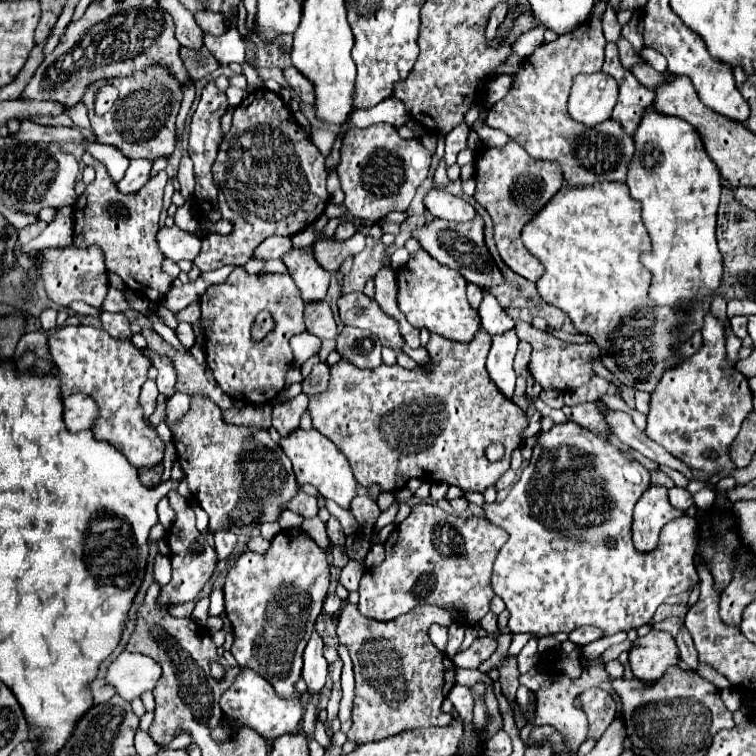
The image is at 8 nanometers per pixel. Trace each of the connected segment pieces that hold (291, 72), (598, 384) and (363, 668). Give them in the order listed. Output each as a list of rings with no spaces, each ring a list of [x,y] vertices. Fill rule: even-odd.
[[[288,67],[284,69],[284,79],[288,81],[290,89],[300,97],[300,101],[312,105],[314,103],[314,91],[312,91],[312,85],[306,77],[302,77],[302,73],[298,73],[298,69],[294,67]]]
[[[594,377],[590,381],[590,385],[584,385],[584,387],[576,389],[574,395],[578,397],[578,399],[574,399],[574,403],[578,403],[580,397],[584,397],[582,401],[594,401],[594,399],[600,399],[602,395],[616,395],[616,397],[620,397],[620,387],[616,387],[614,383],[608,383],[602,377]]]
[[[348,603],[338,621],[338,639],[350,651],[356,675],[356,697],[354,697],[354,711],[352,711],[352,727],[346,733],[348,741],[358,745],[370,741],[382,741],[404,733],[406,729],[420,729],[432,725],[448,725],[452,715],[442,711],[442,701],[448,697],[456,683],[456,665],[436,649],[436,645],[428,639],[428,627],[432,623],[446,623],[446,611],[436,605],[418,605],[410,613],[396,617],[394,621],[374,621],[364,617],[356,605]]]

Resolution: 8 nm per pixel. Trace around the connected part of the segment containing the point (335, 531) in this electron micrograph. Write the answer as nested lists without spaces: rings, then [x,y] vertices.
[[[330,517],[330,519],[328,519],[328,523],[326,523],[326,527],[328,527],[328,537],[330,537],[332,545],[344,545],[346,535],[344,535],[344,531],[342,531],[342,527],[340,527],[338,519]]]

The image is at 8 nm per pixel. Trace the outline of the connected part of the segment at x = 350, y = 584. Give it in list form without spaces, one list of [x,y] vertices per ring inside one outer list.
[[[350,559],[350,561],[342,567],[340,581],[349,593],[358,591],[364,571],[366,571],[366,565],[364,565],[362,559]]]

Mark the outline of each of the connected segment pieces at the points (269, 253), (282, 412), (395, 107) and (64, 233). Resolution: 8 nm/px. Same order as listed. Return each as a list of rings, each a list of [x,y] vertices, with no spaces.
[[[268,237],[266,241],[262,241],[262,243],[256,247],[254,257],[262,257],[262,259],[280,259],[290,247],[292,247],[290,237]]]
[[[300,393],[294,399],[290,399],[288,405],[273,404],[272,405],[272,426],[282,437],[288,435],[290,431],[298,429],[298,421],[300,415],[304,413],[304,409],[308,407],[308,395]]]
[[[388,97],[388,99],[380,101],[378,105],[370,107],[370,109],[356,111],[350,117],[348,125],[344,127],[344,131],[348,131],[350,125],[370,125],[370,123],[380,123],[380,121],[390,123],[394,127],[402,127],[408,119],[412,119],[412,117],[408,115],[404,103],[400,99],[396,99],[396,97]]]
[[[62,207],[58,209],[58,215],[40,237],[36,237],[22,247],[22,252],[29,254],[32,251],[44,249],[44,247],[68,247],[72,245],[72,209]]]

